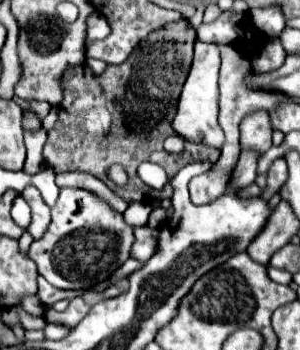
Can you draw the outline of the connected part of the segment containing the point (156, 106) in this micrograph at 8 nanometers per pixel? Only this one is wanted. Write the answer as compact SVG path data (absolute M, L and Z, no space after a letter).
M187 19L163 25L153 31L121 65L107 65L100 76L93 74L84 65L69 69L63 77L63 101L58 106L59 119L49 131L43 157L55 173L59 171L85 171L101 181L107 181L107 171L111 165L119 163L129 175L127 187L115 187L119 197L127 203L147 201L147 199L169 199L173 189L167 183L161 191L155 191L139 181L137 167L143 161L161 165L169 179L191 161L211 161L219 157L219 149L207 145L187 147L181 155L169 155L163 149L165 137L173 135L171 121L177 111L177 99L181 95L185 77L189 75L193 61L193 45L197 33Z

